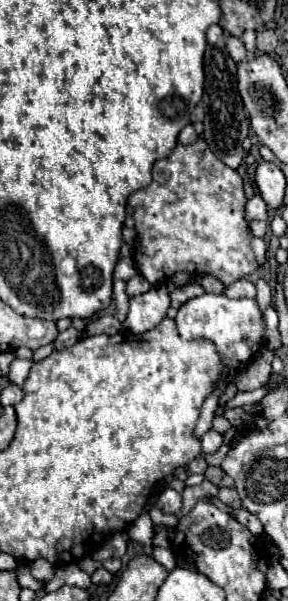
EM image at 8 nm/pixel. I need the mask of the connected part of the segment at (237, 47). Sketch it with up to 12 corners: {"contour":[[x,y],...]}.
{"contour":[[226,36],[226,48],[234,62],[246,60],[242,38]]}

